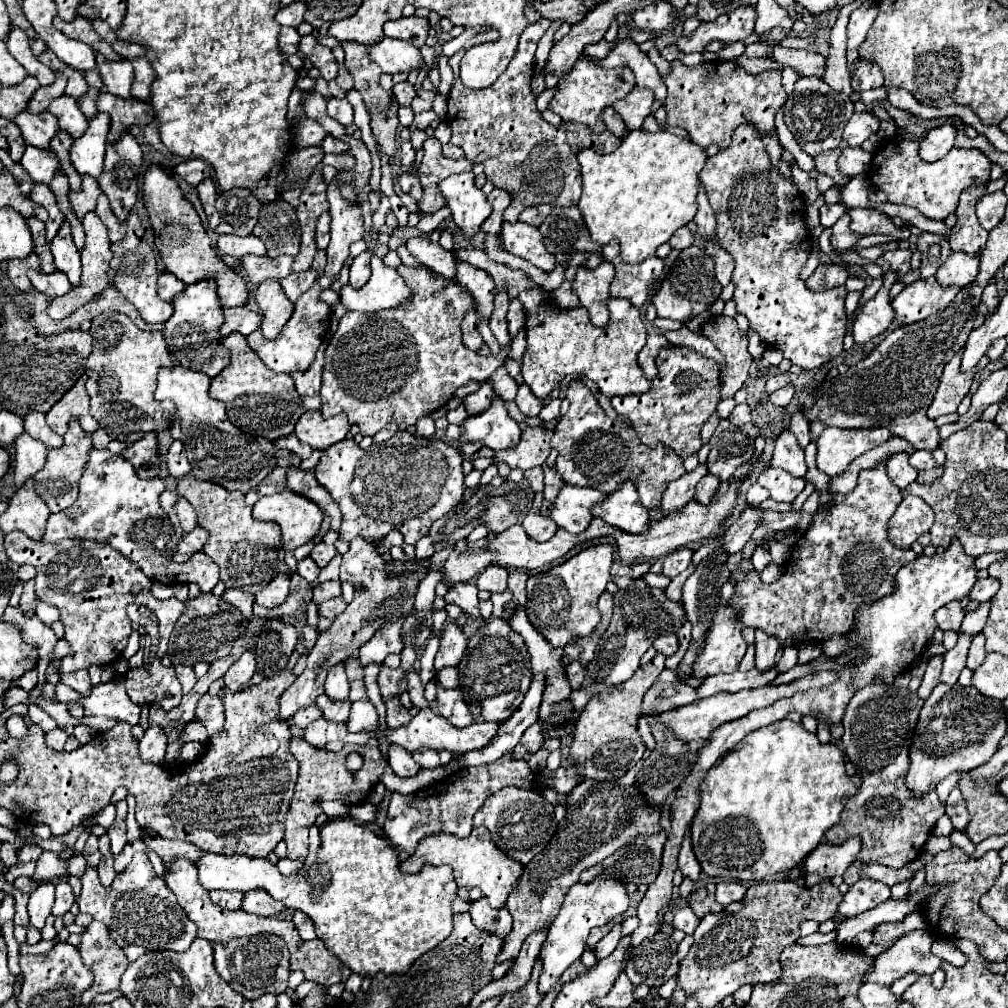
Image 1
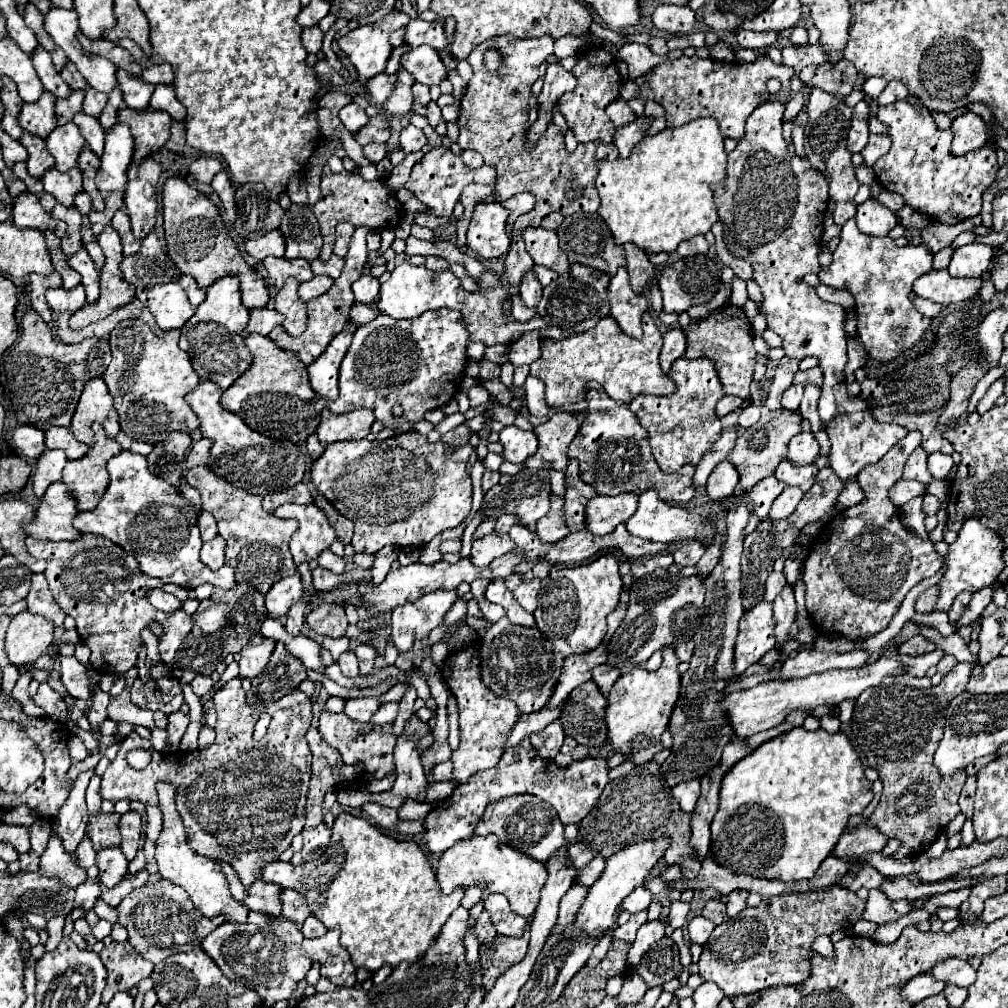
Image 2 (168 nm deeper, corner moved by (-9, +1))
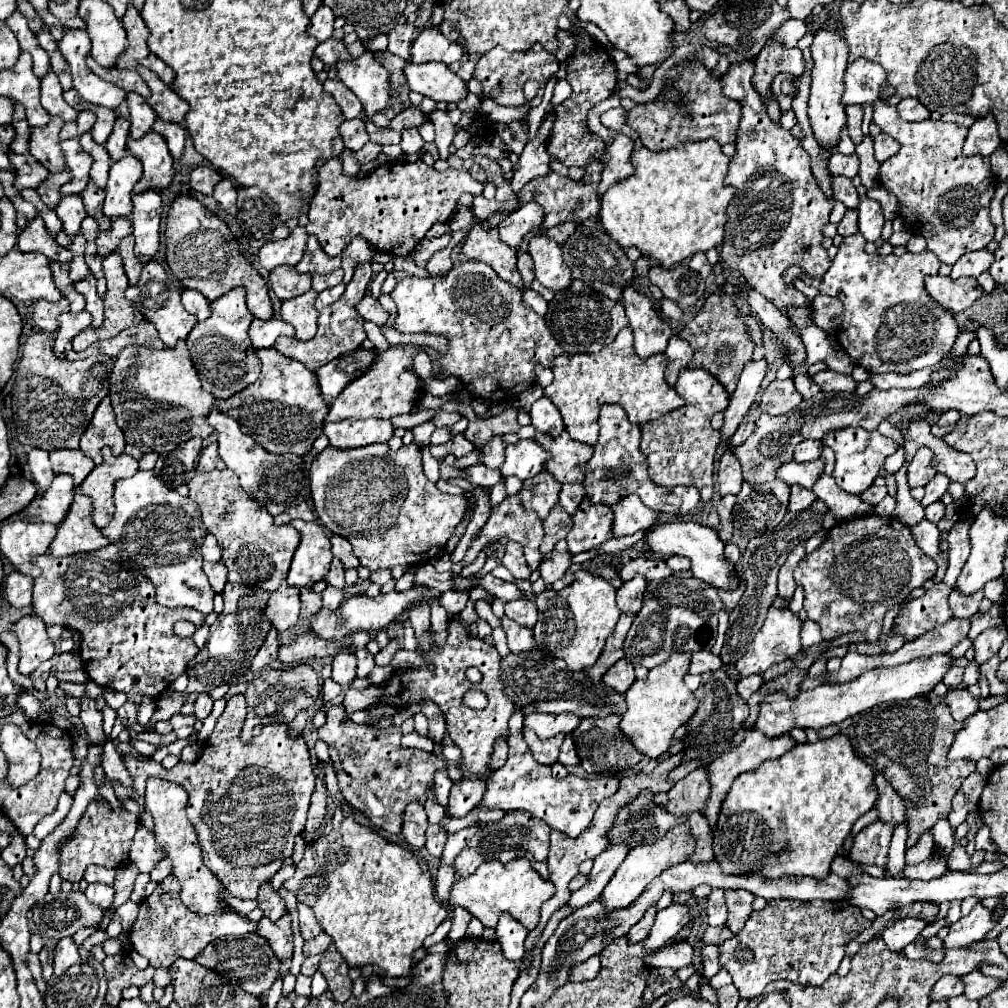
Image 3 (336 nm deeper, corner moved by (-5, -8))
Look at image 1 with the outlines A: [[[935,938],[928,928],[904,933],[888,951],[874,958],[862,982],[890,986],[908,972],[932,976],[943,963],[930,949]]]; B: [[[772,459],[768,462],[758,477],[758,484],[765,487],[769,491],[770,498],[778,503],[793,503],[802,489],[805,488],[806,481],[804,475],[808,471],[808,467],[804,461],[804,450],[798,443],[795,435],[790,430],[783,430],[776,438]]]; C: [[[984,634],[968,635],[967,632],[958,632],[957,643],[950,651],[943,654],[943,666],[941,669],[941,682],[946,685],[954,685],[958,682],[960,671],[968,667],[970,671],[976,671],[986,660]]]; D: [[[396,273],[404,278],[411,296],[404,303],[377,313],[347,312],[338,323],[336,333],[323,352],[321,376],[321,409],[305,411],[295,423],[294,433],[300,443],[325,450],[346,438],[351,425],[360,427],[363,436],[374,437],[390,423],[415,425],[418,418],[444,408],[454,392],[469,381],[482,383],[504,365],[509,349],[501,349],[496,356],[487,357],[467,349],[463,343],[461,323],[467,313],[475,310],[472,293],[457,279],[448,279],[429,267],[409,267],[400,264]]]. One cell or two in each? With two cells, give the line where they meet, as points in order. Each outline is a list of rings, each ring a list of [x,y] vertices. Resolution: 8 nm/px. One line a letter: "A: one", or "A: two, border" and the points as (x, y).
A: one
B: two, border (768, 465), (779, 467), (795, 476), (803, 478)
C: two, border (973, 635), (966, 655), (966, 666)
D: two, border (319, 410), (324, 417), (343, 412), (351, 424)

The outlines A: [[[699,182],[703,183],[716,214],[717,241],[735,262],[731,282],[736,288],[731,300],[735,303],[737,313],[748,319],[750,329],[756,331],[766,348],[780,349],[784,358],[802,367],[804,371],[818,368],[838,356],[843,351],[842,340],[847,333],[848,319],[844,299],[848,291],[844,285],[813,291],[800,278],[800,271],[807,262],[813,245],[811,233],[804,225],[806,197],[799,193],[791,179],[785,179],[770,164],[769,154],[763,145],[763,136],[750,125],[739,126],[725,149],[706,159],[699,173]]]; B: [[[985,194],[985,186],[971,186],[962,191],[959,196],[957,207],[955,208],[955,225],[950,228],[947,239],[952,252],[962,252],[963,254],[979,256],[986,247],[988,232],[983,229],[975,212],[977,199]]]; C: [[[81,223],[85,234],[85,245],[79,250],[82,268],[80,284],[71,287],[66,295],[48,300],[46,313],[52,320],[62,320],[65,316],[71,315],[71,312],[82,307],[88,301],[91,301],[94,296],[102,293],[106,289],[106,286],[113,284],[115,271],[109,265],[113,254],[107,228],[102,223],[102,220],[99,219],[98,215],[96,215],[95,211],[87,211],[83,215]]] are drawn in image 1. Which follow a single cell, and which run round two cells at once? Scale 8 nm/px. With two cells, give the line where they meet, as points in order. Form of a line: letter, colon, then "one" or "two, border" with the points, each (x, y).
A: one
B: one
C: one

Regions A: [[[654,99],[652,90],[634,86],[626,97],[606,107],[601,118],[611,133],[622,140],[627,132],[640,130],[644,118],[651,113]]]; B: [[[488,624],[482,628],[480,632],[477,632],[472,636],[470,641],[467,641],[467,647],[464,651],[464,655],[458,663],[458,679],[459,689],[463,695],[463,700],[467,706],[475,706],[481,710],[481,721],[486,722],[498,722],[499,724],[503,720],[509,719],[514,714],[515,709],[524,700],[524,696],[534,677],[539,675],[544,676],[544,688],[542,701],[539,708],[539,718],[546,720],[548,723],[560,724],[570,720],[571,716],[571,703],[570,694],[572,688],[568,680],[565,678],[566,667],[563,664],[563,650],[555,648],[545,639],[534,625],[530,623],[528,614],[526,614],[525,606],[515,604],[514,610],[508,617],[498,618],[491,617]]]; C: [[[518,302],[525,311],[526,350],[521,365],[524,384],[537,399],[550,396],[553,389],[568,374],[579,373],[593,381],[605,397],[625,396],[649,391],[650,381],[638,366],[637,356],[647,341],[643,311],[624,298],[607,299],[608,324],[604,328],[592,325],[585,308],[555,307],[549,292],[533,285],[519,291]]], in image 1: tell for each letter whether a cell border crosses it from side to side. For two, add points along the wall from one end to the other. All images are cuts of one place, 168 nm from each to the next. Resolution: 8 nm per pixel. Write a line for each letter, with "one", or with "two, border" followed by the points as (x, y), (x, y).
A: two, border (611, 106), (623, 121), (627, 131)
B: two, border (502, 618), (521, 636), (529, 655), (529, 669), (533, 677)
C: one

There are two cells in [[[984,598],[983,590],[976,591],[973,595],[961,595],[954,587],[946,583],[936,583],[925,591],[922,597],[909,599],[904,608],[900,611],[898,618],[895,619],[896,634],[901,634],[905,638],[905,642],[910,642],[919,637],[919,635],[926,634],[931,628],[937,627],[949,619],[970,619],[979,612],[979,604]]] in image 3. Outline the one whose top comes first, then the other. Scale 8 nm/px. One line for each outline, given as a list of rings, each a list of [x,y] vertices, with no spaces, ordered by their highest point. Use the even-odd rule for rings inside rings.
[[[944,582],[936,583],[922,597],[909,599],[895,619],[895,633],[903,635],[905,642],[910,642],[952,619],[948,597],[953,588]]]
[[[953,588],[953,592],[949,594],[948,604],[952,611],[954,619],[970,619],[979,612],[979,604],[984,598],[983,590],[976,591],[973,595],[961,595],[958,590]]]

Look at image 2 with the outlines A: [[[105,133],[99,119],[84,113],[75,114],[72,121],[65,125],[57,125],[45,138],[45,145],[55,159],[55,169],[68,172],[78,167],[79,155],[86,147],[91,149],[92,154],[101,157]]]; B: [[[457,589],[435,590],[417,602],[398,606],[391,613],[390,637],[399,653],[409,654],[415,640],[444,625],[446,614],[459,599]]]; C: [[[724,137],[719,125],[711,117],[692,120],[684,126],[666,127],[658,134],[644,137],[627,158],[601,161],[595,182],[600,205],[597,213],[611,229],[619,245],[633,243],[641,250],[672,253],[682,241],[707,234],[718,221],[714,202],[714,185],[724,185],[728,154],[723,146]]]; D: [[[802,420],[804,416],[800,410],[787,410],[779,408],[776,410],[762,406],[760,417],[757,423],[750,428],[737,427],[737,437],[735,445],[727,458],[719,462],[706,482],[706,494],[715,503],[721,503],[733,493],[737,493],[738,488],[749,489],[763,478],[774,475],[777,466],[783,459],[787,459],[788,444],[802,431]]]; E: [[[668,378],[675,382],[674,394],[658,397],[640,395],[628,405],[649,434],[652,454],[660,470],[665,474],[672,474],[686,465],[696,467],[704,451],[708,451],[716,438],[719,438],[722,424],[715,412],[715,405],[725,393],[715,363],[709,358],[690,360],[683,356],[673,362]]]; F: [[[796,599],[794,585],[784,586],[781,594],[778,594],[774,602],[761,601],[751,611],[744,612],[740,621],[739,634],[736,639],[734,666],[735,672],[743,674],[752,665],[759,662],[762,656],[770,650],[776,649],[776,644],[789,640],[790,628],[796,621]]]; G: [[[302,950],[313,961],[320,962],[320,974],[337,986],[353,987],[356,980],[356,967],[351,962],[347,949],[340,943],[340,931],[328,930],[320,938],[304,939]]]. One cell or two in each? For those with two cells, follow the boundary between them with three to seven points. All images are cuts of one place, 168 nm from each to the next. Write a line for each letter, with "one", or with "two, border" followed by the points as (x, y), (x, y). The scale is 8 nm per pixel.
A: two, border (73, 121), (80, 134), (86, 146)
B: one
C: one
D: two, border (726, 458), (738, 472), (737, 485), (739, 487)
E: one
F: two, border (773, 603), (774, 634), (777, 643)
G: one

